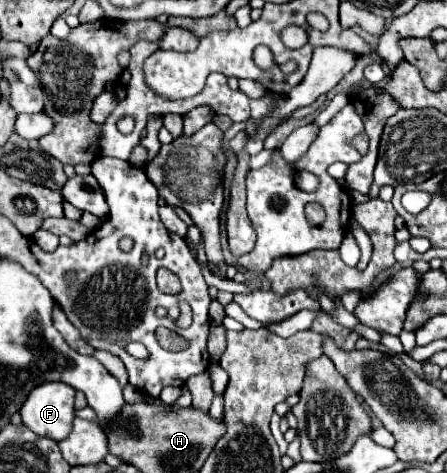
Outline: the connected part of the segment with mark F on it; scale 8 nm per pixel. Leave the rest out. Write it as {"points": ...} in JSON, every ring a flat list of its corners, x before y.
{"points":[[43,383,35,387,21,407,23,423,37,435,55,441,71,433,75,419,75,389,65,383]]}

